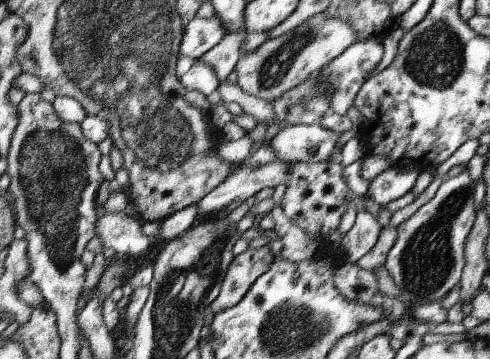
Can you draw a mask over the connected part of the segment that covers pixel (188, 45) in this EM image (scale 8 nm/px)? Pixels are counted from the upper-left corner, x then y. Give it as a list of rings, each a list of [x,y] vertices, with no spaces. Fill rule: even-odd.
[[[218,17],[212,19],[192,19],[184,27],[182,43],[180,43],[180,55],[190,59],[200,59],[206,51],[210,51],[214,45],[218,45],[226,35],[226,29]]]

